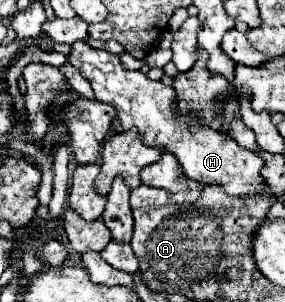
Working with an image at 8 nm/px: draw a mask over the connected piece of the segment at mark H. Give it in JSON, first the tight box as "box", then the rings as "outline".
{"box":[69,41,269,197],"outline":[[[85,41],[75,43],[75,49],[71,51],[69,61],[91,83],[95,99],[109,103],[119,111],[123,129],[137,127],[139,139],[145,145],[169,149],[177,157],[179,165],[185,169],[183,173],[189,179],[195,179],[195,181],[207,183],[207,185],[215,185],[215,183],[223,185],[225,193],[233,195],[233,197],[269,193],[263,187],[263,177],[259,173],[259,169],[263,167],[261,157],[257,157],[249,149],[239,147],[225,133],[205,129],[205,127],[189,129],[187,125],[183,125],[175,119],[175,113],[171,111],[171,101],[175,99],[173,87],[167,87],[161,81],[153,81],[141,71],[125,69],[119,55],[111,55],[103,49],[93,49]]]}

